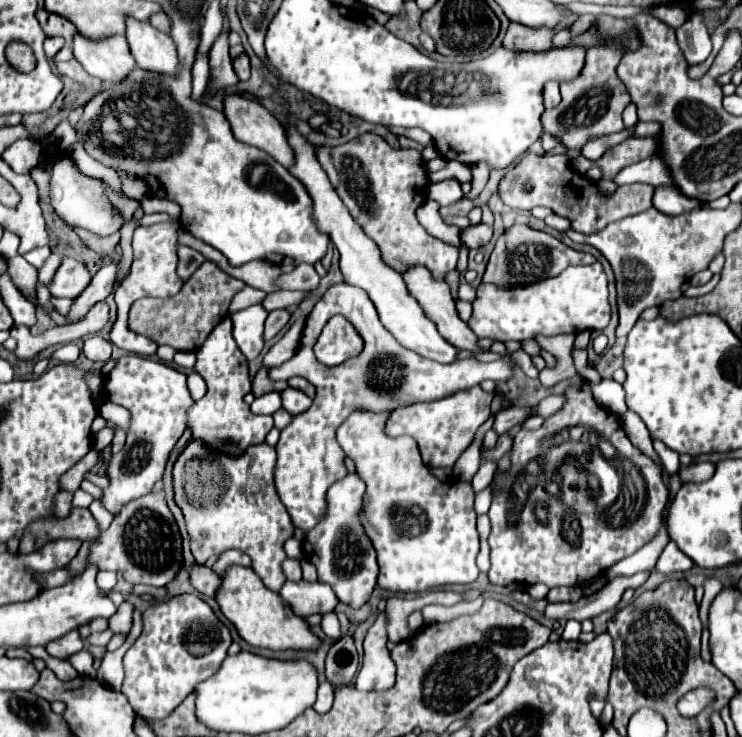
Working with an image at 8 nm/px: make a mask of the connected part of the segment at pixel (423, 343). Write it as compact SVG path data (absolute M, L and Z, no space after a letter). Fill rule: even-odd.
M285 124L285 132L287 132L287 142L289 142L289 146L295 154L295 160L293 160L293 166L289 166L289 172L309 192L309 196L313 200L313 220L315 220L319 232L327 234L331 238L331 242L337 246L337 250L341 254L339 266L341 266L341 272L345 276L345 282L353 284L353 286L359 286L369 294L371 302L377 308L381 324L395 336L395 340L401 346L405 346L407 350L417 352L423 358L429 358L429 360L435 360L435 362L441 362L441 364L455 362L457 348L451 346L445 338L441 338L441 334L435 330L435 324L423 314L423 310L415 302L415 298L411 298L411 294L407 294L407 288L403 286L401 274L397 270L393 270L389 264L383 262L379 246L361 230L361 226L349 214L345 204L339 200L339 196L333 190L325 170L319 166L319 162L315 158L313 146L297 132L295 126Z

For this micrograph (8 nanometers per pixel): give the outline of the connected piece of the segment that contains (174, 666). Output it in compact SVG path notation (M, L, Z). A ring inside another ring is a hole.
M195 594L171 596L161 604L151 604L143 612L143 630L123 656L125 680L121 692L141 718L167 718L195 686L211 678L231 646L229 628L213 614L211 606Z

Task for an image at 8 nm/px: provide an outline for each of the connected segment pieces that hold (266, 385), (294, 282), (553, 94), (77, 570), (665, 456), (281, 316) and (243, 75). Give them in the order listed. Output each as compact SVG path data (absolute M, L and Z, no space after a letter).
M261 368L253 378L253 394L255 396L263 396L265 392L281 392L285 388L287 388L287 384L277 384L267 378L267 368Z
M299 264L293 272L281 274L275 286L281 290L313 290L319 286L319 276L311 264Z
M549 82L545 86L545 108L555 108L561 102L561 94L559 94L559 84L557 82Z
M90 541L83 542L77 556L66 566L72 572L72 575L79 575L86 567L86 559L90 551L90 546Z
M657 440L653 442L653 446L655 446L657 454L661 456L661 460L663 460L663 464L665 464L667 472L669 472L669 474L675 474L675 472L679 470L679 454L677 454L675 450L671 450L671 448L663 446L663 442L657 442Z
M273 310L269 312L267 316L267 322L265 322L265 340L271 340L277 332L283 330L283 326L289 322L291 318L291 312L289 310Z
M241 54L233 60L233 70L239 76L239 80L249 80L249 58L247 54Z

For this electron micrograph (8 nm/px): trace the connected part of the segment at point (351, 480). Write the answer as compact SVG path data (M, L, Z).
M347 474L345 478L337 480L329 490L327 490L327 512L325 516L313 526L305 540L303 540L303 552L305 558L315 564L317 568L317 580L323 584L329 584L337 598L351 608L361 608L375 584L377 584L377 558L375 550L371 546L371 540L367 534L363 534L363 526L359 522L359 510L363 506L363 482L355 474Z

